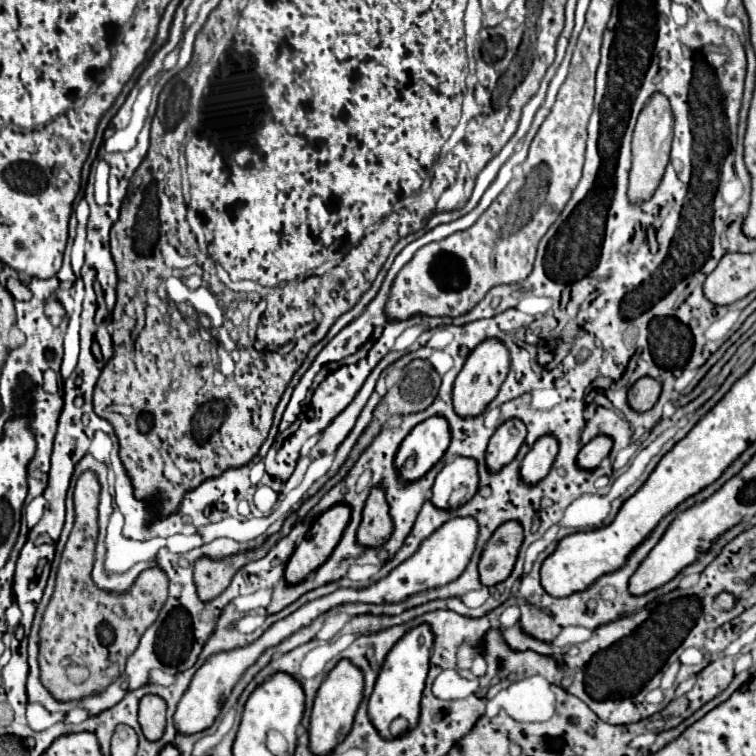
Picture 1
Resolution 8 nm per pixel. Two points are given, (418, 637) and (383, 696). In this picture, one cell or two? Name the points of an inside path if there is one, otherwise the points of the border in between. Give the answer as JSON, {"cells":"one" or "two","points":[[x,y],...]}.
{"cells":"one","points":[[397,665]]}

